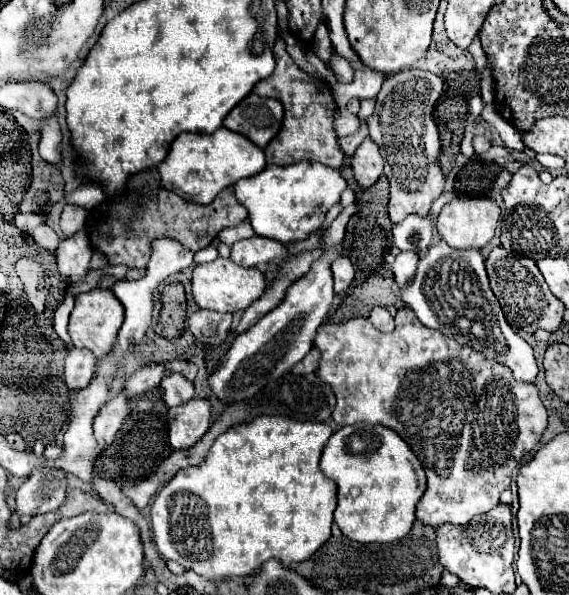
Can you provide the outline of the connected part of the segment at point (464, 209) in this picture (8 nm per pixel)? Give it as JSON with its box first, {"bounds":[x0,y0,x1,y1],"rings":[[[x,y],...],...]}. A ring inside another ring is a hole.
{"bounds":[438,195,500,249],"rings":[[[456,195],[450,203],[446,203],[438,215],[438,231],[440,237],[456,249],[464,249],[464,247],[476,247],[476,249],[484,249],[496,233],[496,225],[498,225],[498,217],[500,217],[500,207],[488,199],[488,197],[468,197],[468,195]]]}

